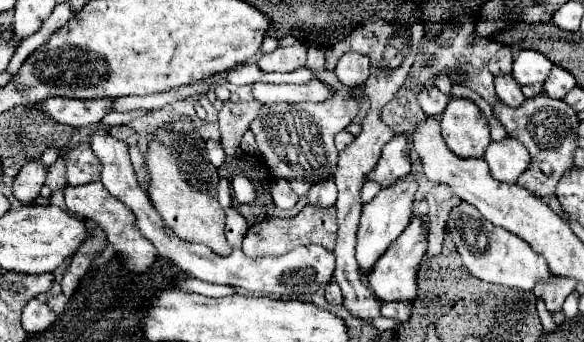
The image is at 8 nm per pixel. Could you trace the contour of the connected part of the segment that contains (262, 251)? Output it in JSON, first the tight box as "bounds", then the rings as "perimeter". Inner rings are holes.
{"bounds":[242,205,336,257],"perimeter":[[[306,205],[298,217],[294,219],[264,219],[248,229],[242,241],[242,251],[248,257],[266,257],[266,255],[282,255],[288,253],[294,247],[300,245],[322,245],[328,251],[334,251],[336,247],[336,207],[316,207],[316,205]]]}

